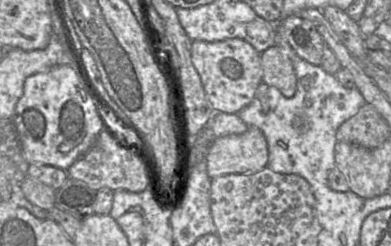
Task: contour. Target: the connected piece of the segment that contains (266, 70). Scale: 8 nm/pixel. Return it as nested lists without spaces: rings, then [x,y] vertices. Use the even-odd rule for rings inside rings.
[[[273,45],[260,54],[263,70],[262,81],[279,89],[286,97],[296,92],[297,79],[292,63],[280,50]]]

